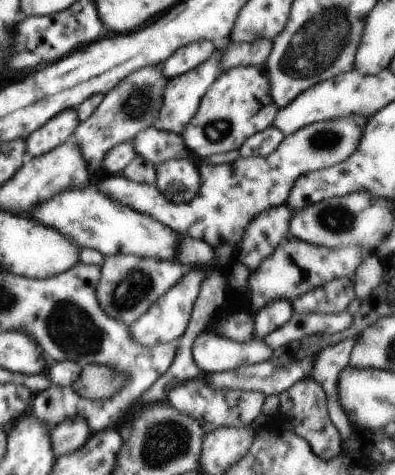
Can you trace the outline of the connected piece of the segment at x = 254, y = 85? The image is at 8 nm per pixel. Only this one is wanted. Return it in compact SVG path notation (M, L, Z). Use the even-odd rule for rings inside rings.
M233 67L221 72L201 97L193 118L180 135L196 161L211 161L216 155L237 151L245 140L265 131L276 118L266 71L262 67Z

